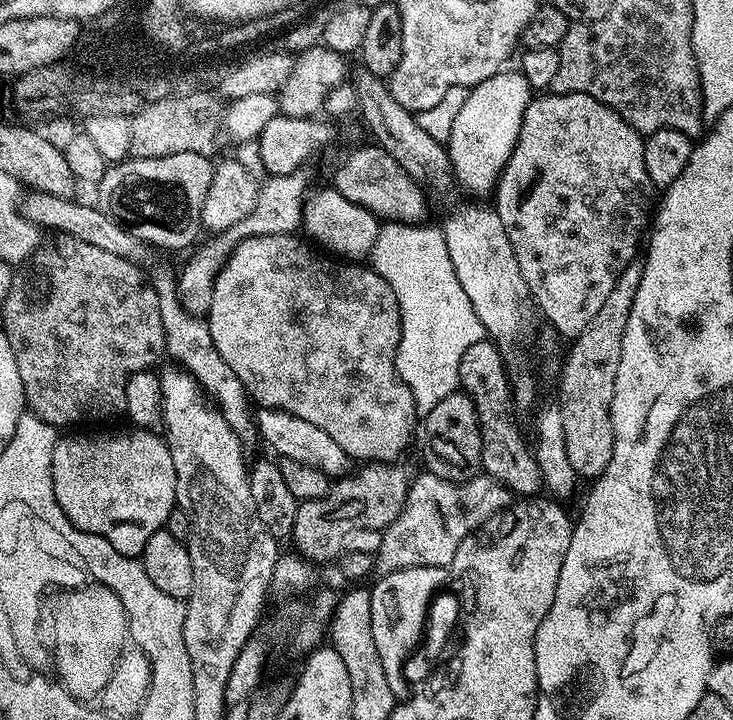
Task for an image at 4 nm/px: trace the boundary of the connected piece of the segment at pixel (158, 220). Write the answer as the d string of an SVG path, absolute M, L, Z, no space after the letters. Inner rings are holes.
M193 152L166 154L162 158L141 160L125 158L105 167L104 177L95 185L94 192L100 199L98 207L114 222L121 224L132 237L140 241L141 245L153 244L156 248L189 247L188 249L191 249L197 243L196 235L202 232L200 223L202 202L206 202L206 190L210 190L213 167L213 161L209 157Z

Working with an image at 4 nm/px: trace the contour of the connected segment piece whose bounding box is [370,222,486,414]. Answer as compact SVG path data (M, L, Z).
M385 223L374 238L370 253L370 267L387 282L390 290L394 290L394 298L398 298L400 345L396 351L396 369L402 382L410 386L414 406L420 414L434 410L442 398L457 391L460 382L458 366L462 362L462 354L466 354L474 342L486 336L478 314L474 314L474 306L470 306L470 298L466 298L466 290L462 290L462 285L458 283L458 274L454 274L454 262L450 262L450 250L446 250L443 231L439 227L424 227Z

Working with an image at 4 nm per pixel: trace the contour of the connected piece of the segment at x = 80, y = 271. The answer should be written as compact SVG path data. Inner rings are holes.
M56 232L45 239L26 257L15 269L12 285L6 294L2 307L4 324L2 330L10 342L10 350L14 350L14 362L18 362L18 374L22 378L24 403L30 409L31 415L42 418L53 426L60 424L78 424L82 420L112 420L115 416L123 417L128 411L126 402L126 382L134 374L155 369L160 359L165 359L164 327L162 314L158 306L158 294L151 283L138 269L132 265L133 261L126 256L110 254L110 250L102 250L99 246L90 246L90 242L82 242L82 238L74 238L68 232Z

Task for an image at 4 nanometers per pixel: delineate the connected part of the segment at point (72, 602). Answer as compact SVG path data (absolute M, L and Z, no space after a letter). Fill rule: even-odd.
M95 582L84 586L88 588L80 587L61 591L64 593L56 600L56 629L52 632L50 652L59 683L75 700L83 701L96 696L106 686L109 671L118 662L118 654L130 637L128 615L114 590Z

